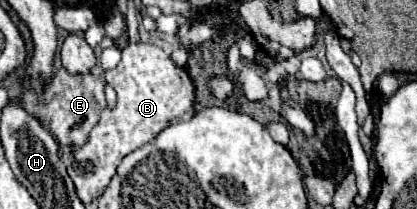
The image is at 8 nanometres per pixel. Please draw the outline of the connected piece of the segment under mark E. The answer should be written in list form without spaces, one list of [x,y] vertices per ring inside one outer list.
[[[64,67],[58,69],[54,79],[46,85],[40,85],[38,89],[24,91],[16,101],[30,111],[38,121],[46,123],[50,131],[56,135],[60,145],[74,145],[82,147],[88,137],[92,127],[98,123],[102,109],[106,109],[106,99],[104,99],[104,87],[106,83],[98,79],[96,75],[70,75]]]

